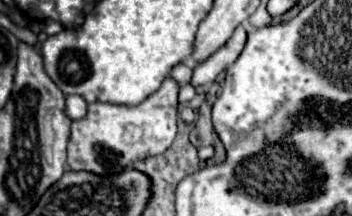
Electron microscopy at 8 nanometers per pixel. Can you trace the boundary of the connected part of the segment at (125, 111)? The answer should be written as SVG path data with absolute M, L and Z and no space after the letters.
M170 77L162 83L162 87L156 93L146 97L140 105L88 105L88 115L72 123L72 135L68 143L68 169L84 169L98 175L112 175L130 167L138 159L160 155L172 145L176 137L176 107L178 85Z

